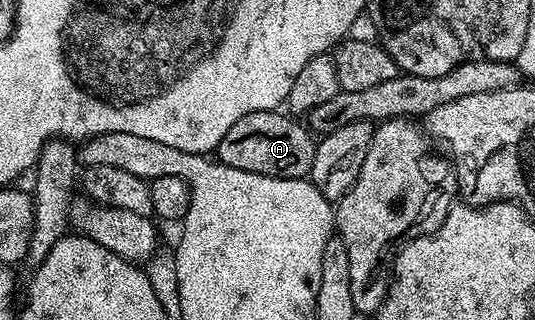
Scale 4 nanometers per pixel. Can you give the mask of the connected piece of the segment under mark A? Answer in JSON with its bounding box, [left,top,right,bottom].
[216,110,316,178]

